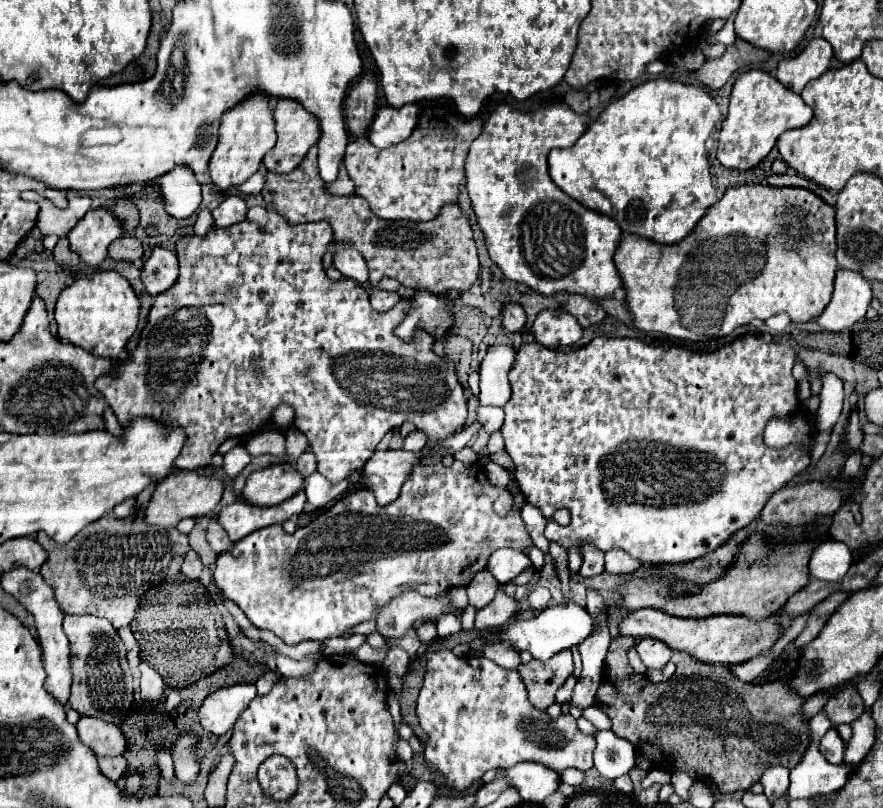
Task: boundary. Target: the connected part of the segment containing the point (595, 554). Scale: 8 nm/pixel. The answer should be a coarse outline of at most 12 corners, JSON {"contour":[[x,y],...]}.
{"contour":[[582,545],[582,577],[604,571],[604,553],[592,545]]}

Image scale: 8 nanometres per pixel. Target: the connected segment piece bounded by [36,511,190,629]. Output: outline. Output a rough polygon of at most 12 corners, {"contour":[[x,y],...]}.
{"contour":[[110,511],[64,545],[40,573],[62,611],[132,623],[180,573],[178,529]]}

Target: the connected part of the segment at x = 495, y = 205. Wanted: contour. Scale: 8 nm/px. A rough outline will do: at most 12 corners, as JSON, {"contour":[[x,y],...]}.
{"contour":[[498,105],[466,157],[490,259],[546,297],[622,287],[618,223],[550,149],[586,115]]}

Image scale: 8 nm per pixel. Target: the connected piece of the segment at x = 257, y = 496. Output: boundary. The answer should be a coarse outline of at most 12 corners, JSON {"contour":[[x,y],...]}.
{"contour":[[270,465],[248,477],[242,499],[268,507],[300,489],[294,465]]}

